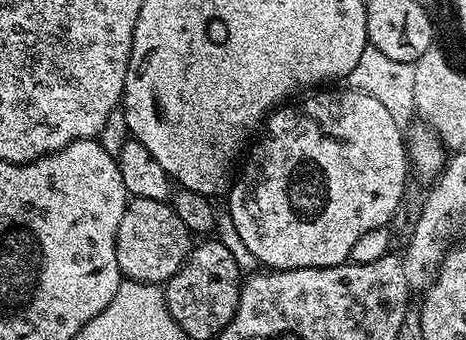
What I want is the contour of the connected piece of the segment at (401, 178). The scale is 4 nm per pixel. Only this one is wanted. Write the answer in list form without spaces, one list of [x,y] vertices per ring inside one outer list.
[[[318,89],[310,93],[315,93],[315,95],[308,96],[303,103],[291,102],[289,105],[279,106],[270,112],[261,128],[263,131],[258,144],[251,149],[250,156],[247,157],[246,164],[242,167],[242,172],[239,175],[237,172],[236,178],[230,184],[228,210],[236,225],[236,233],[240,233],[240,241],[248,245],[248,253],[252,253],[255,260],[266,269],[287,271],[293,267],[335,267],[337,263],[347,262],[352,253],[352,245],[356,245],[356,241],[360,241],[360,237],[364,237],[368,229],[385,227],[391,222],[389,219],[397,213],[398,206],[402,203],[402,194],[406,191],[406,171],[408,175],[406,140],[404,131],[397,127],[388,109],[366,92],[355,89],[322,90],[326,89]]]

